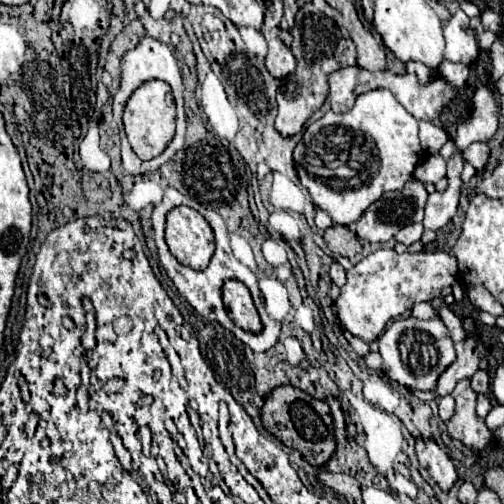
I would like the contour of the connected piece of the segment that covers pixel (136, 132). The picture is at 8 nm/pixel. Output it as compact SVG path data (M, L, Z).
M158 79L142 83L130 95L124 107L122 119L124 119L128 141L140 159L154 159L156 155L160 155L174 135L174 121L176 121L176 105L174 105L174 97L168 83L158 81Z

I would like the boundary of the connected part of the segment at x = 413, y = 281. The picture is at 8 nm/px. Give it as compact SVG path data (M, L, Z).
M376 249L348 269L346 275L348 281L340 287L340 297L336 299L336 315L346 331L360 337L364 343L372 343L390 319L400 317L404 311L412 309L414 303L440 297L444 287L454 285L458 281L458 263L456 257L444 251L398 255L394 249Z

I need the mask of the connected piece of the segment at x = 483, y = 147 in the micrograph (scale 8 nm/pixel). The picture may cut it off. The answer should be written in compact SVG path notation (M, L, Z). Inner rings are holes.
M472 143L472 145L464 151L464 159L466 159L470 165L474 165L478 171L484 169L488 157L490 157L490 149L488 149L486 143Z

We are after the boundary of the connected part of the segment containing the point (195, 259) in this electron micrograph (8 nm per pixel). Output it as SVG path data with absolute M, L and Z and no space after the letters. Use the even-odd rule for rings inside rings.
M186 205L174 207L168 213L166 243L170 253L192 269L204 269L214 253L214 235L208 221Z

